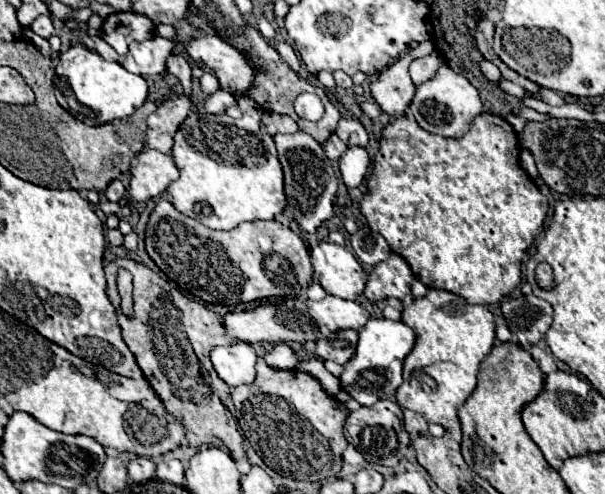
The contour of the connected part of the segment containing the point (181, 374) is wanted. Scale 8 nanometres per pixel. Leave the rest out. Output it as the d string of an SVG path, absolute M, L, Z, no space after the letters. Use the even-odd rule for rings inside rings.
M117 257L103 269L107 279L107 297L115 307L121 337L129 351L135 355L139 369L151 383L151 389L155 395L159 395L163 407L167 407L167 413L185 425L187 445L227 447L235 461L247 463L247 453L243 449L243 437L237 431L237 423L211 387L211 383L217 383L217 375L209 361L209 351L216 346L235 343L235 339L223 329L221 317L213 313L205 303L199 303L199 299L183 295L159 273L129 257ZM119 267L129 269L133 275L135 313L131 319L127 319L119 307L119 293L115 287L115 275Z

